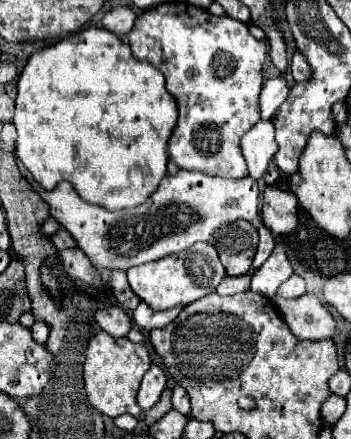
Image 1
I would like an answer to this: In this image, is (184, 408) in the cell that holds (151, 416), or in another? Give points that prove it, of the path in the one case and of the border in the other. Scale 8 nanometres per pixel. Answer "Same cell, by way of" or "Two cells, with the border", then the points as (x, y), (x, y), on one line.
Two cells, with the border (173, 390), (173, 394), (171, 397), (173, 409)

